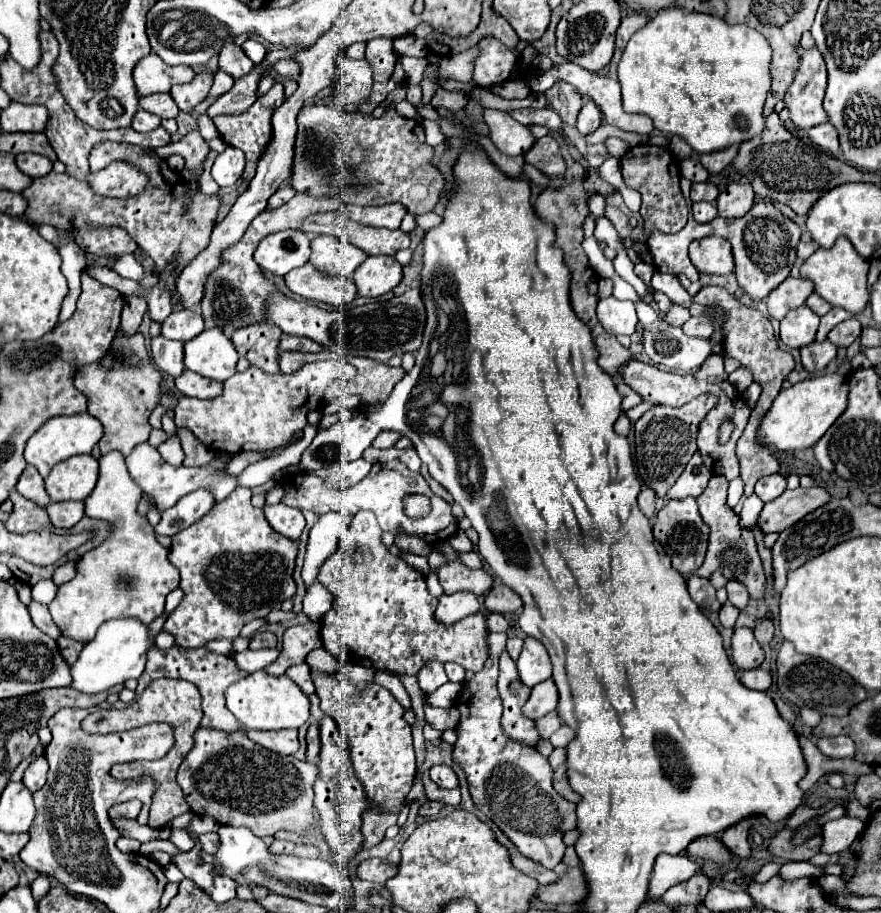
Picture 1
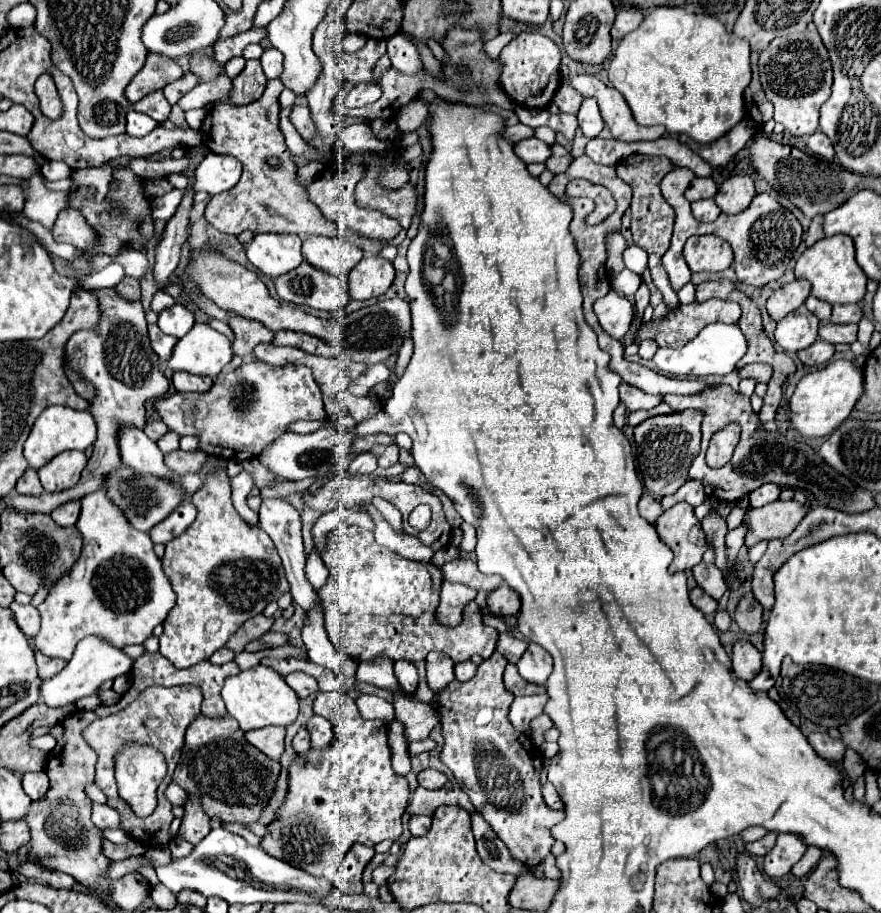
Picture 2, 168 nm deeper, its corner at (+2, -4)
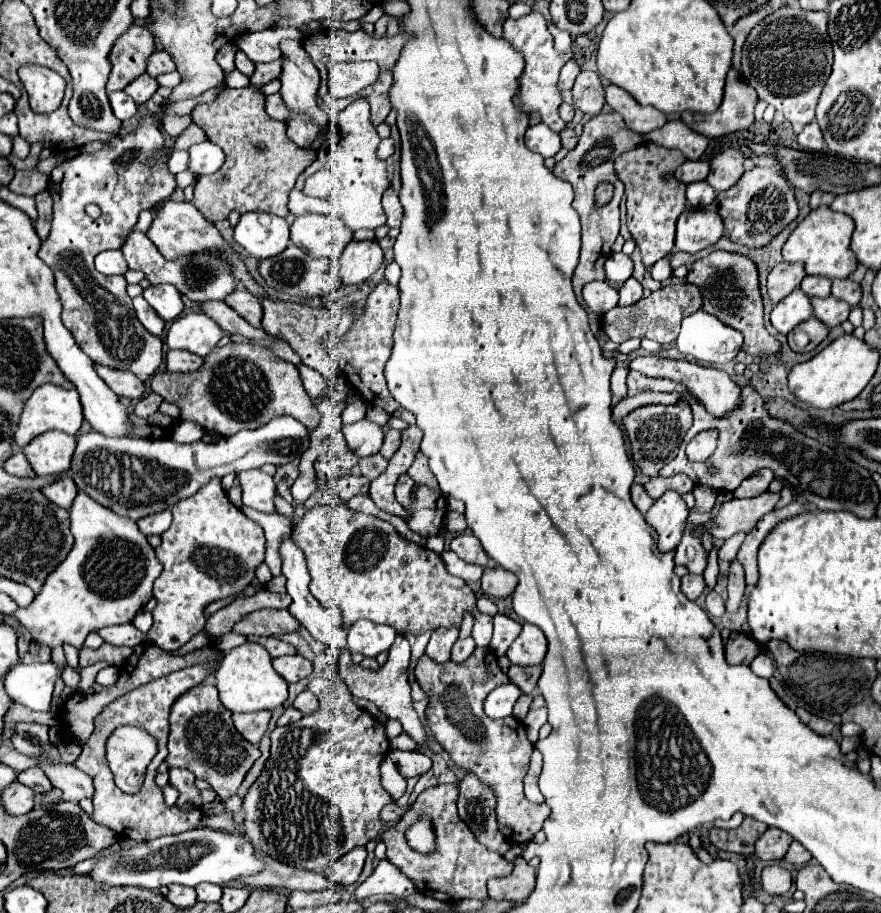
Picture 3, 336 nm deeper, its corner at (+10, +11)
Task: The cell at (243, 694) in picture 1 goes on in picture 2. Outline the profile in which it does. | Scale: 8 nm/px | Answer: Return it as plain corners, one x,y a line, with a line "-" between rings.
255,665
247,671
231,675
231,679
225,679
225,687
223,687
221,695
227,705
229,715
237,719
237,723
243,731
261,729
267,725
285,727
285,725
291,725
299,713
299,697
285,683
285,679
281,675
277,675
277,671
273,671
271,667
265,667
265,665

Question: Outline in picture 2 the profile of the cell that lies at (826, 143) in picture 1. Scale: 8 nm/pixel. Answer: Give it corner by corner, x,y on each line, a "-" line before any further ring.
815,131
815,133
807,139
807,147
809,147
815,155
819,155
819,157
823,157
823,159
833,159
833,155
835,155
833,145
829,143
829,139
827,139
821,131

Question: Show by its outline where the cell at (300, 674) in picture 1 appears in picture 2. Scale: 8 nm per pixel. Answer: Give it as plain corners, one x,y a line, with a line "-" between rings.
289,673
287,677
285,677
285,681
287,681
287,685
303,699
303,697
309,697
309,695
313,695
319,687
317,687
317,681
311,677
311,675
307,675
307,673

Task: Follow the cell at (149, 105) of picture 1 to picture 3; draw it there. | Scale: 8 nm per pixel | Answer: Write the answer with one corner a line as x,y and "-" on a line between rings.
141,74
137,80
133,80
125,92
137,102
137,104
145,104
147,100
151,100
151,96
157,92
159,84
155,78
151,78
149,74

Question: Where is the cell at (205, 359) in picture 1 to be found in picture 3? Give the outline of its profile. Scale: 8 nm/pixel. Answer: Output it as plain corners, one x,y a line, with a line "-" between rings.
203,312
187,314
171,322
165,344
171,350
189,350
197,356
207,356
223,338
221,326

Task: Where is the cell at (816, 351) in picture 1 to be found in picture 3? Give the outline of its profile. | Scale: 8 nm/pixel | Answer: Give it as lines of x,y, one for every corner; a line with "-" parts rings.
809,318
807,322
803,322
803,324
799,324
799,330
803,330
803,332
807,332
809,334
809,346
805,346
805,348
797,348
795,344
793,344
793,332
787,336
789,338
789,342
791,342
791,348
795,348
795,350
799,350
799,352
809,352
809,350
813,350
821,340
825,340
827,338
827,334
829,334
829,328
825,326
825,324
821,324
817,318

